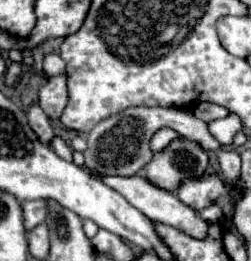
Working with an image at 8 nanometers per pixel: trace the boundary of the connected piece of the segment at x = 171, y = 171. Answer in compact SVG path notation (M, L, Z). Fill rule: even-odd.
M182 137L172 141L164 151L154 153L154 159L146 165L146 177L158 187L174 193L182 179L200 177L206 167L206 151Z

